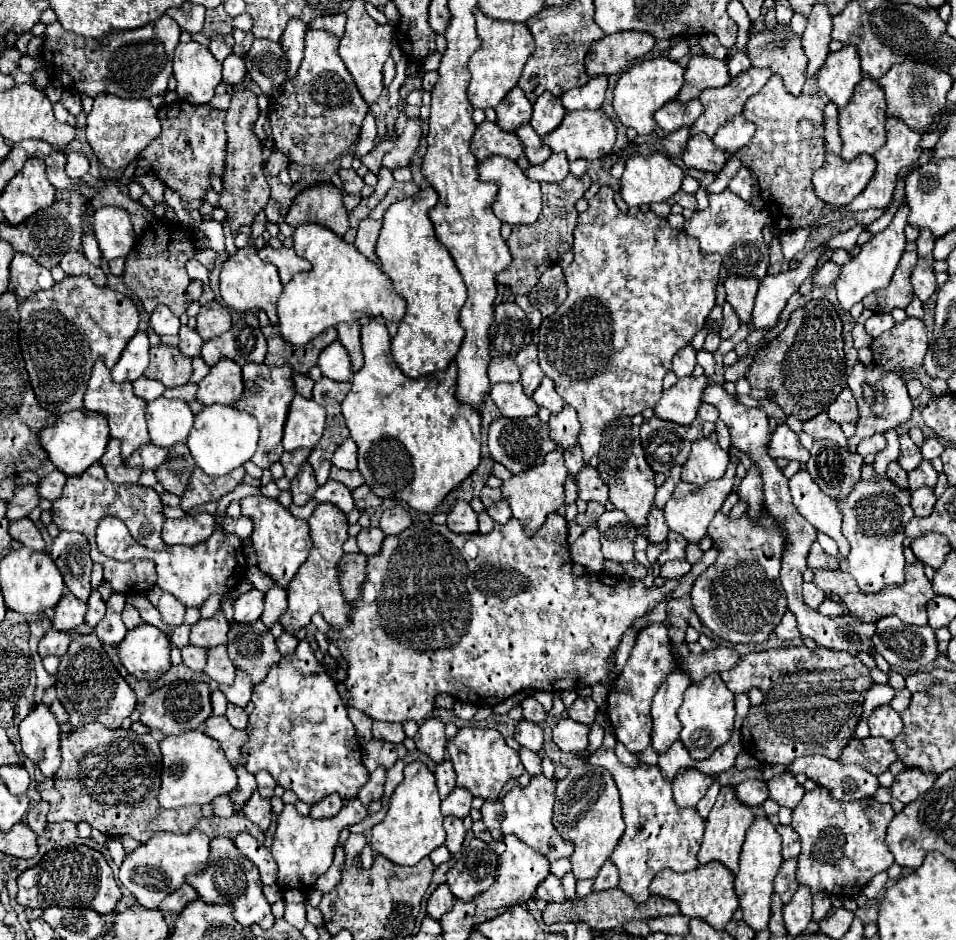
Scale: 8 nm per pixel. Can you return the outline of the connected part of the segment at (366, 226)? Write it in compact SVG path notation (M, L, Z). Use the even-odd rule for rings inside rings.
M364 219L358 227L358 235L356 235L356 249L360 253L364 253L368 259L372 259L374 263L378 261L378 257L374 255L376 253L376 239L378 239L378 231L380 231L380 223L374 221L374 219Z

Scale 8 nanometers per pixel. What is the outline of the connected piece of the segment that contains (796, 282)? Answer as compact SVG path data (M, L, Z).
M824 245L810 251L796 269L790 269L778 275L766 275L760 281L760 291L756 295L756 305L750 321L754 323L754 329L774 327L778 323L778 317L786 307L790 295L794 295L800 289L800 285L808 277L812 277L822 255L824 255Z

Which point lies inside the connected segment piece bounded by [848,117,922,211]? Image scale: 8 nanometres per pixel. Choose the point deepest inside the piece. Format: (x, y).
(903, 147)

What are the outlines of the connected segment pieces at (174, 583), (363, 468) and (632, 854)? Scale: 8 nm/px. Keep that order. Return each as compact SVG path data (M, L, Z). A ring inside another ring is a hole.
M216 529L204 543L194 547L166 547L152 555L158 571L158 585L170 591L188 607L200 607L212 593L226 595L238 587L246 575L246 561L242 555L242 539L234 533Z
M376 321L362 327L362 353L364 365L352 375L352 389L342 401L342 417L350 429L350 437L358 445L358 469L376 495L396 497L418 511L432 513L444 495L478 467L482 417L470 403L458 401L454 361L440 373L418 379L406 377L390 353L390 333L386 325Z
M600 747L596 753L590 755L588 759L590 765L594 767L604 767L612 773L616 785L618 785L618 791L620 791L620 799L622 799L622 815L624 815L624 823L626 823L626 831L624 835L620 837L618 841L618 847L614 849L612 853L612 863L618 867L620 871L620 883L618 887L628 893L636 903L644 903L650 895L648 891L648 885L650 881L654 879L654 875L658 871L662 871L664 867L672 869L672 871L678 871L678 873L684 873L684 871L690 871L690 869L696 869L700 863L696 859L698 855L698 849L700 849L700 843L702 843L702 837L704 837L704 829L706 829L706 819L702 819L698 815L698 809L696 807L678 807L676 801L674 801L674 795L672 795L672 783L668 779L664 779L662 771L658 765L638 765L636 769L634 767L626 767L618 761L614 749L604 749Z

